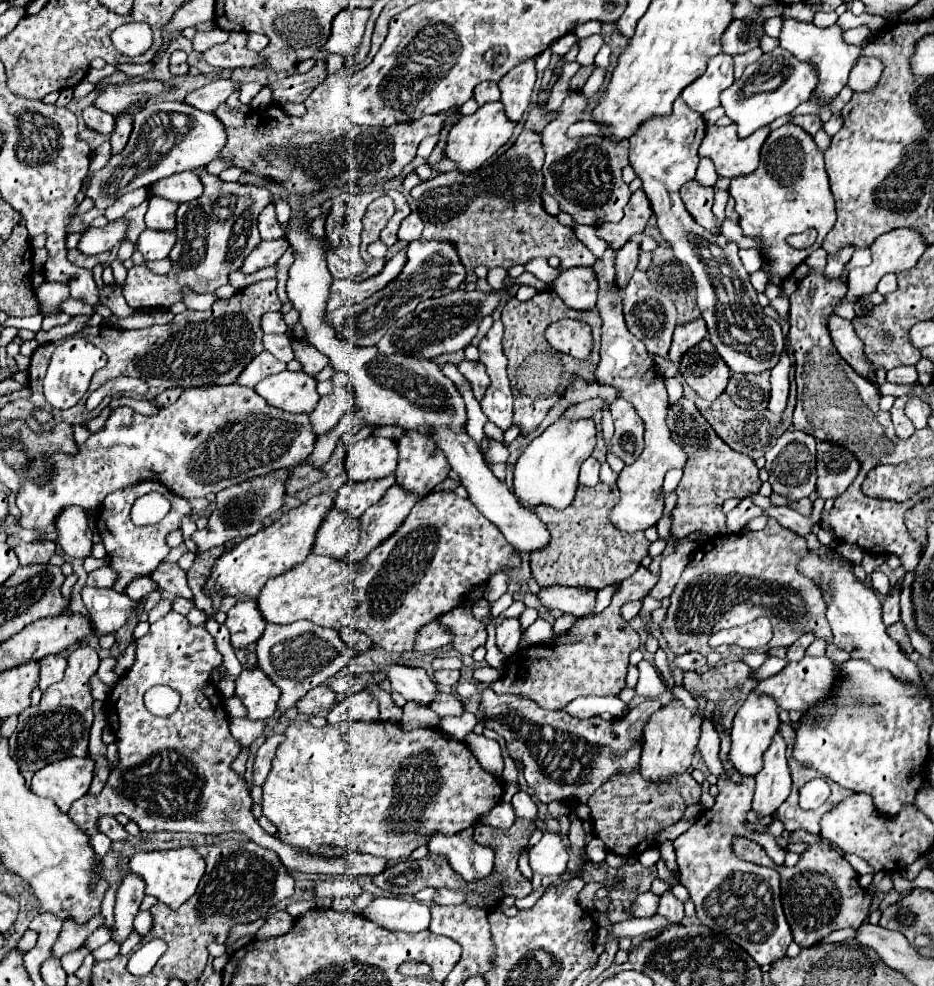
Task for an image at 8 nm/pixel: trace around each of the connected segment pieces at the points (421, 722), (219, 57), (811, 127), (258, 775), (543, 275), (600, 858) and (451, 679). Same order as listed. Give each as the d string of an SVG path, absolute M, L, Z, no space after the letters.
M410 701L403 706L403 715L400 719L400 723L407 731L420 726L437 728L433 726L439 725L440 717L429 707L420 706L419 704L416 704L416 702Z
M231 32L228 42L220 44L208 52L204 52L204 60L216 68L246 68L252 70L258 64L264 64L266 60L260 58L258 52L252 52L246 48L248 42L248 33L246 32Z
M806 114L806 116L794 116L792 118L792 122L794 124L798 124L800 128L804 128L808 134L816 134L824 124L822 124L822 120L818 118L818 116L814 116L814 114Z
M272 734L268 736L268 740L258 748L258 754L256 754L256 760L254 760L254 776L252 776L252 782L254 786L262 786L270 768L272 768L272 760L276 756L276 750L278 746L284 742L284 734Z
M534 258L534 260L528 262L524 268L530 270L538 280L542 280L542 282L546 282L546 284L550 284L550 282L558 276L558 270L556 270L556 268L550 268L548 262L542 260L542 258Z
M592 838L592 842L586 846L588 848L588 854L590 854L590 860L594 862L594 864L600 864L600 862L604 862L604 858L606 858L606 848L604 848L604 844L600 844L600 840L596 840L596 838Z
M440 670L434 674L438 684L446 684L446 686L454 686L460 678L460 672L452 672L452 670Z

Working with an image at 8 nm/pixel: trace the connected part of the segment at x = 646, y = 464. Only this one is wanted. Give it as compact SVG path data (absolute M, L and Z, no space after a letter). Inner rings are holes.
M608 248L604 252L602 260L596 260L596 264L592 266L598 282L600 282L600 292L598 292L598 310L600 310L600 318L602 318L602 348L600 348L600 366L596 372L596 380L600 384L610 384L614 388L618 388L618 396L628 400L634 410L638 412L638 416L644 420L646 424L646 432L644 432L644 452L640 454L640 458L630 464L624 466L624 470L618 474L618 490L620 490L620 500L618 504L612 508L610 512L610 524L622 532L638 532L638 530L646 530L650 526L656 526L660 516L662 516L662 482L664 482L664 474L670 468L682 468L686 464L686 452L672 442L670 436L670 428L666 424L666 410L668 410L668 394L666 394L666 386L664 386L664 378L656 372L652 358L648 356L644 344L640 344L640 340L636 340L636 336L632 336L624 324L624 316L622 316L622 290L616 288L616 284L612 284L614 278L614 254L612 248Z

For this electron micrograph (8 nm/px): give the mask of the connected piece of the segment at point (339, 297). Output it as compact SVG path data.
M406 250L396 254L396 258L388 260L382 274L378 274L374 278L368 278L360 284L350 284L346 280L334 280L330 284L330 296L328 296L326 310L332 312L332 310L336 310L344 304L354 304L354 302L366 300L368 296L372 296L374 292L384 288L392 280L392 276L396 276L400 272L400 268L404 268L404 260L406 260Z

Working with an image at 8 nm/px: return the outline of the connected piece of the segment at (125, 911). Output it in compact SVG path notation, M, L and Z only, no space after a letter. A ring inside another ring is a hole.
M126 872L114 908L112 940L116 944L122 944L134 930L134 918L138 914L142 898L144 898L144 882L138 876L132 876L132 872Z

